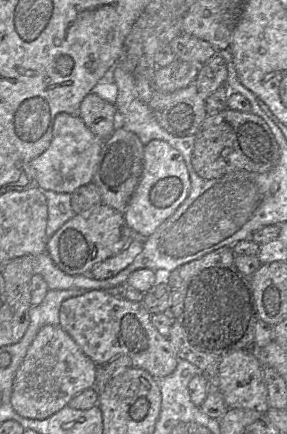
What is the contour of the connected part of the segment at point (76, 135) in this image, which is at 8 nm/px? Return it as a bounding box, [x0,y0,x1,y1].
[31,113,103,194]

